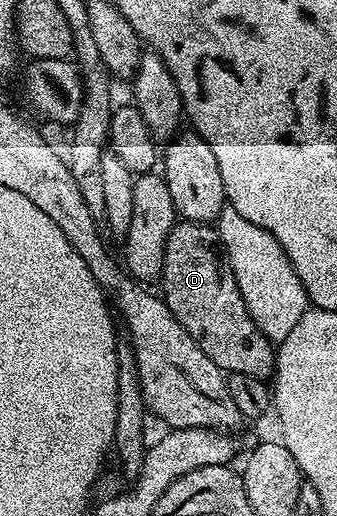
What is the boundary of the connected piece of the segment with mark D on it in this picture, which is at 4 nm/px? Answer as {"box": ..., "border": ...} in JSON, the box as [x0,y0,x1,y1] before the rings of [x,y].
{"box":[161,220,275,379],"border":[[[179,220],[164,247],[161,292],[172,315],[192,335],[192,339],[227,374],[243,373],[263,379],[273,378],[275,346],[259,331],[246,310],[229,264],[223,260],[218,231],[213,224]]]}

